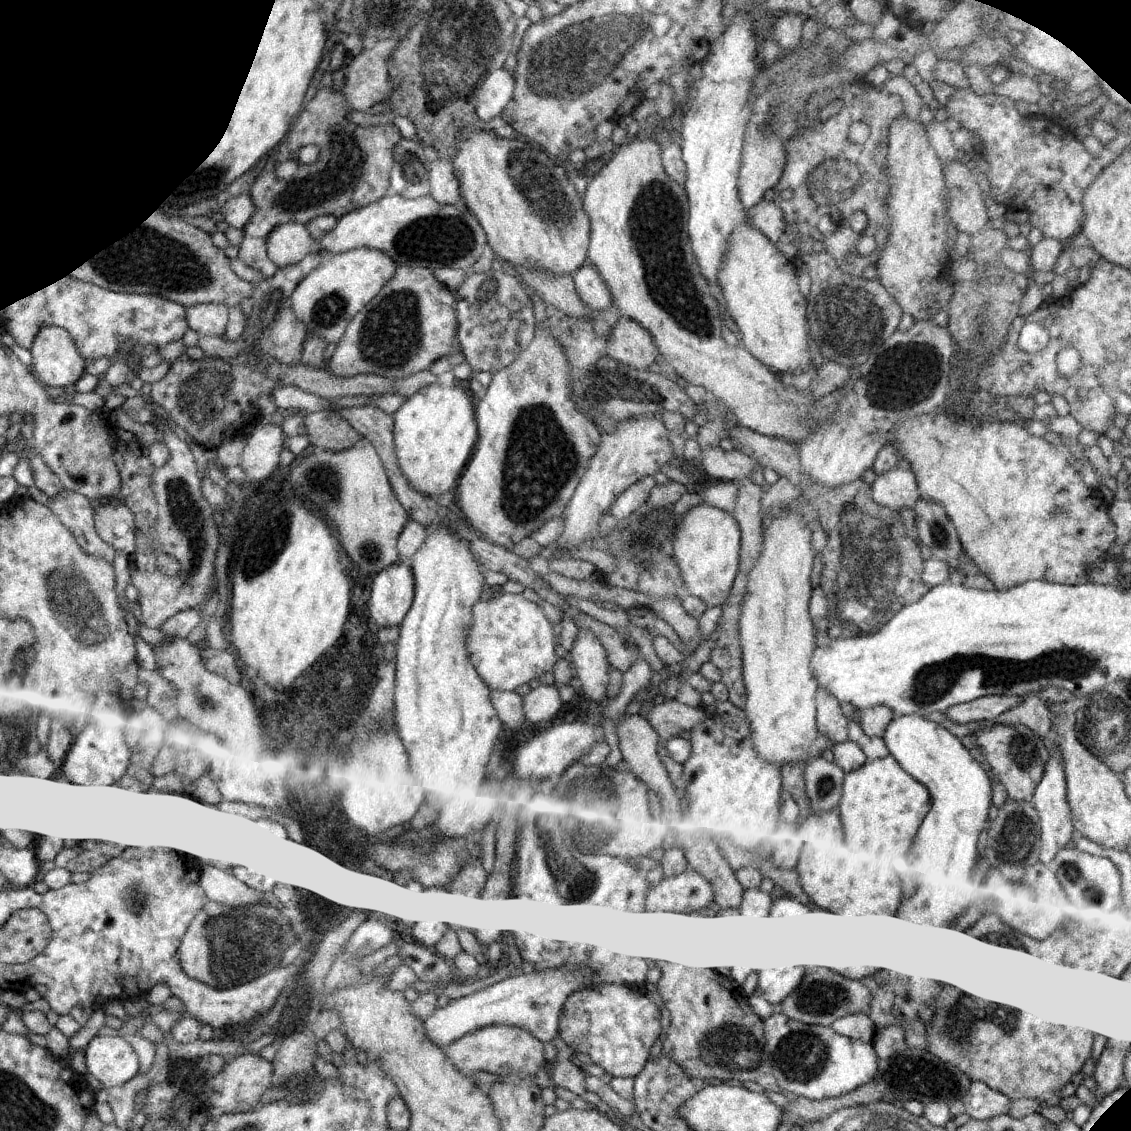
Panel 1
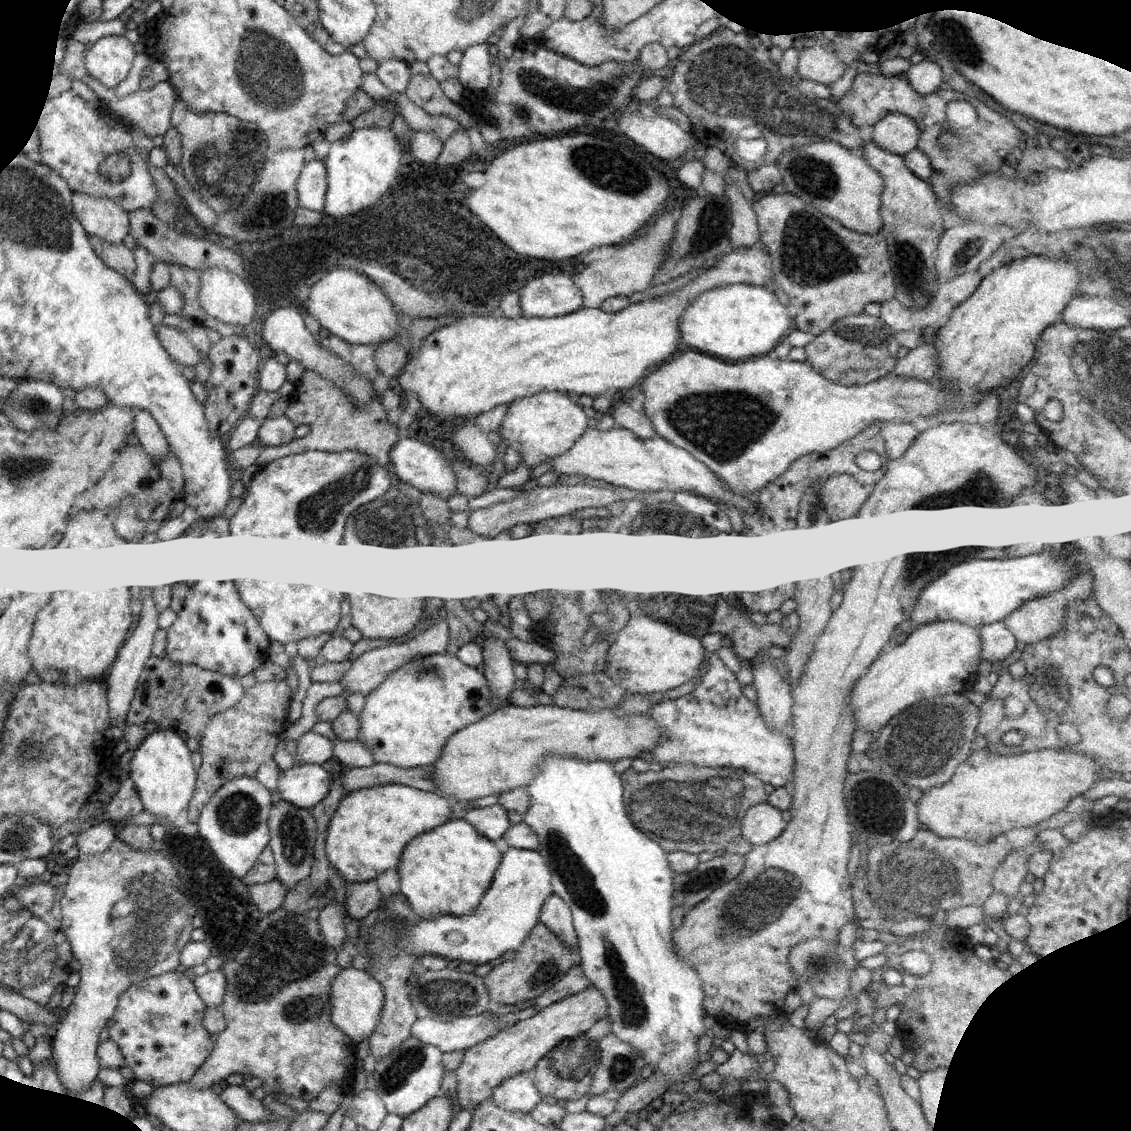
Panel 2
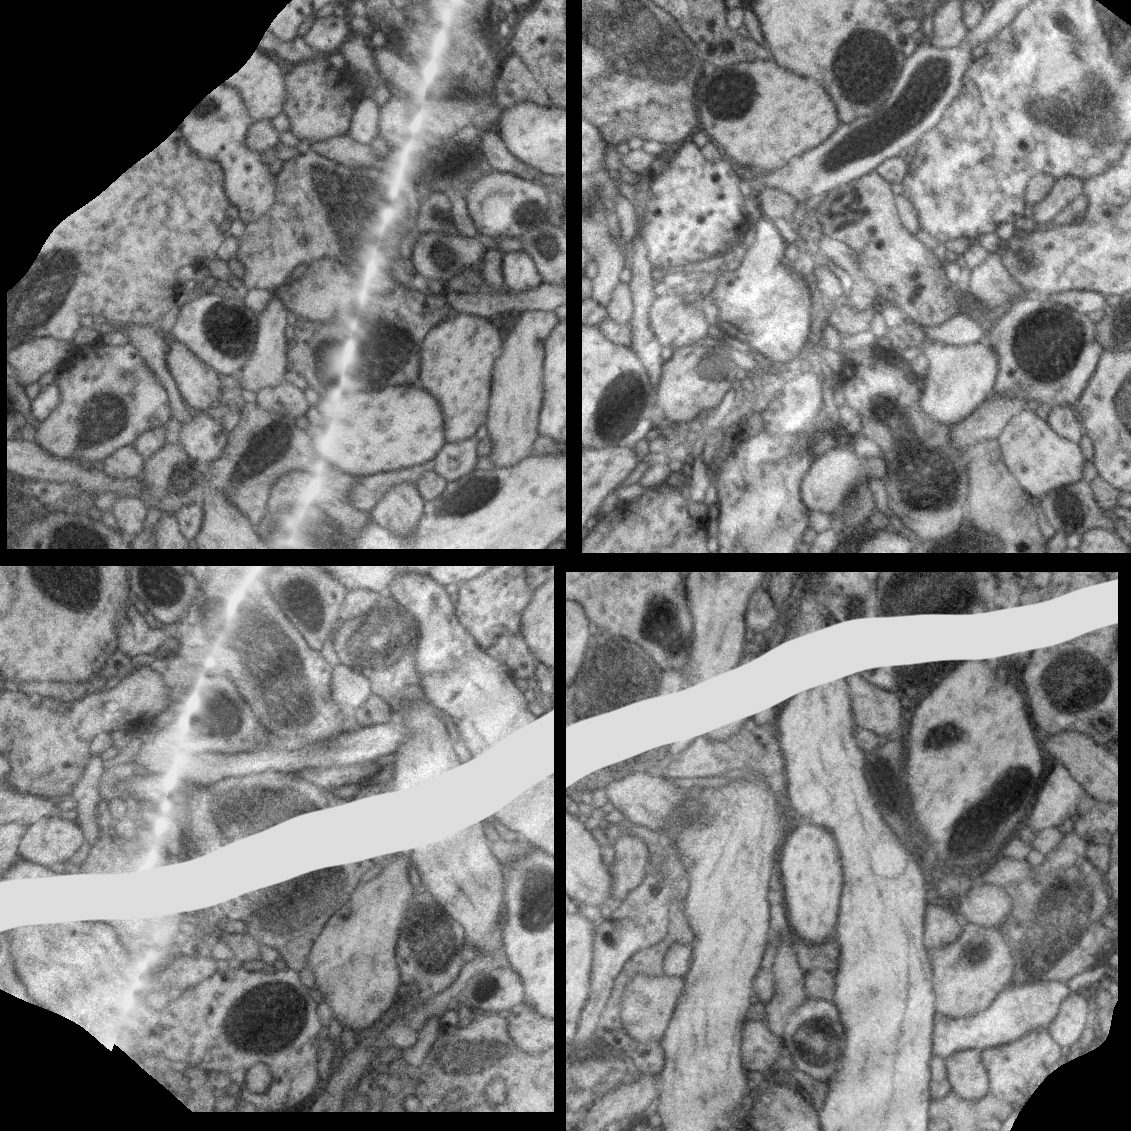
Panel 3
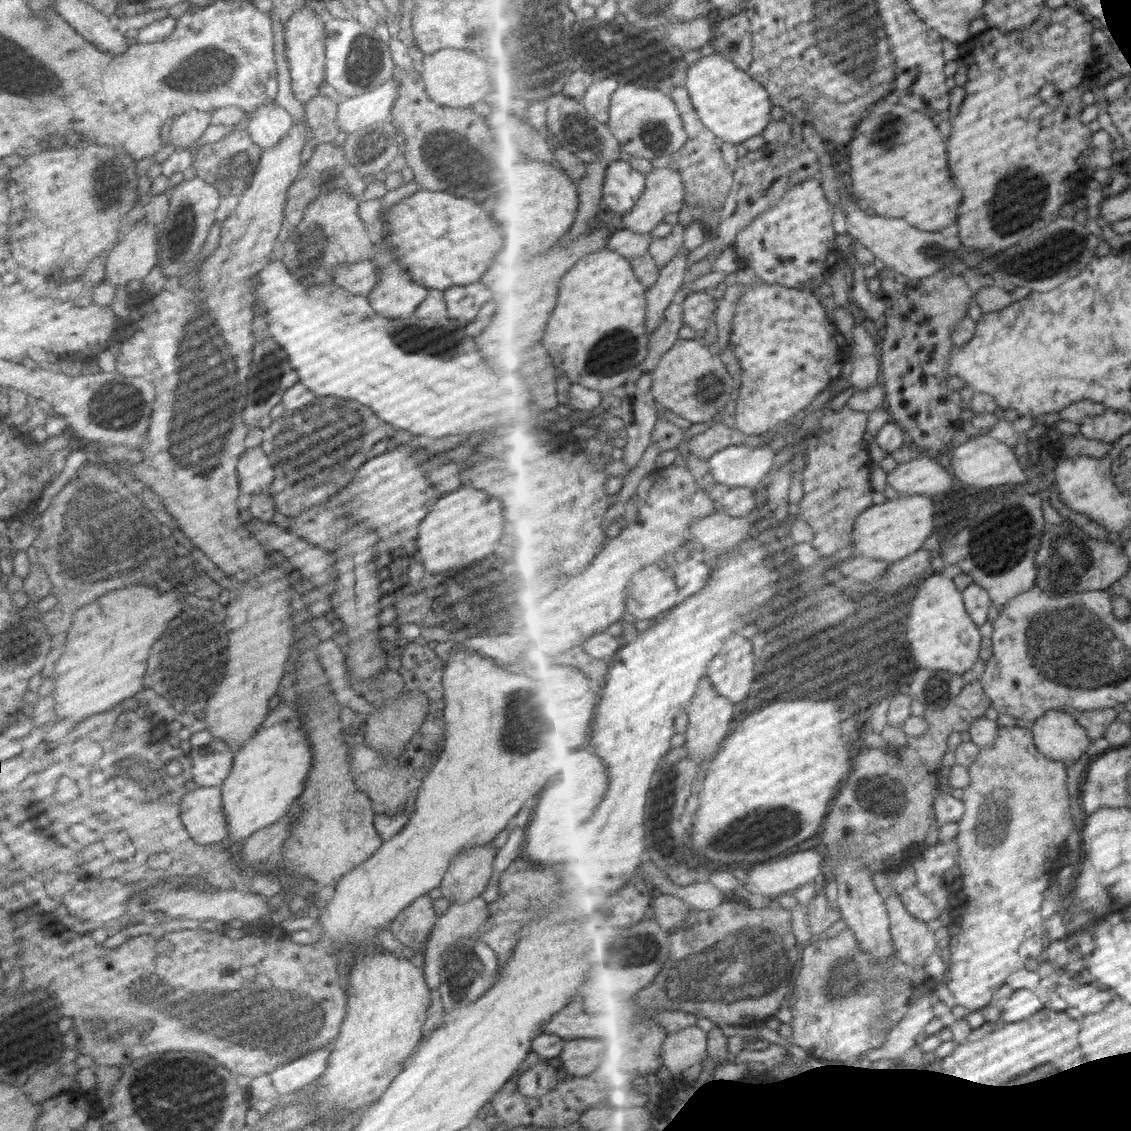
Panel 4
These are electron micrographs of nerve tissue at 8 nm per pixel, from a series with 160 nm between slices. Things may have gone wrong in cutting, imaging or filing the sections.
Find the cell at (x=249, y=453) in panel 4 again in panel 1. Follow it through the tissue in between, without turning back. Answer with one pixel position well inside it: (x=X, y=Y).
(x=895, y=490)

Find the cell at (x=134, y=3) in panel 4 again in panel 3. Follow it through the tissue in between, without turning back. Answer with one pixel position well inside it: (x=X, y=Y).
(x=33, y=359)

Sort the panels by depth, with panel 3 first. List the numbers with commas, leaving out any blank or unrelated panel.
3, 4, 2, 1

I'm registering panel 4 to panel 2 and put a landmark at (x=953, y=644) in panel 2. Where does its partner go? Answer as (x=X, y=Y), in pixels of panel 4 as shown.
(x=235, y=741)

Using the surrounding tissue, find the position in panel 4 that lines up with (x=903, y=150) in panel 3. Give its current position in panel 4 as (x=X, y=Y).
(x=999, y=290)

